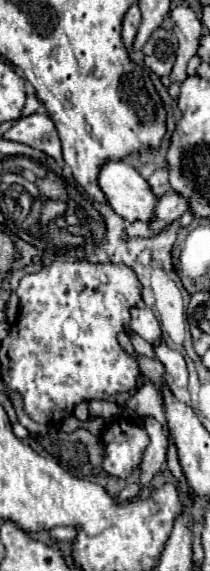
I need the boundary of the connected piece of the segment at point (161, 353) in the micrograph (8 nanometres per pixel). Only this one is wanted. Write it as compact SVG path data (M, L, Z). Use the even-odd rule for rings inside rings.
M166 342L154 346L154 352L156 352L156 358L166 366L166 378L170 378L170 382L176 386L186 386L188 370L186 370L184 356L180 352L172 350Z

